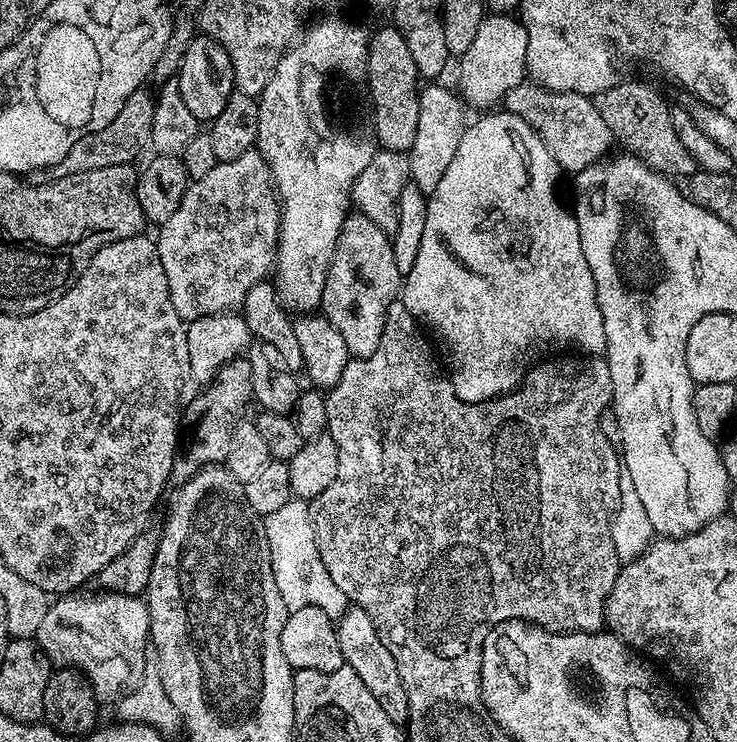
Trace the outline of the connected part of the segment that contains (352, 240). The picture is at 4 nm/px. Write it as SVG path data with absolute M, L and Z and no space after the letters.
M353 211L342 222L338 242L326 274L319 311L342 334L346 350L354 360L370 358L382 342L388 307L397 303L402 288L402 273L394 266L394 250L389 233L382 231L370 218Z

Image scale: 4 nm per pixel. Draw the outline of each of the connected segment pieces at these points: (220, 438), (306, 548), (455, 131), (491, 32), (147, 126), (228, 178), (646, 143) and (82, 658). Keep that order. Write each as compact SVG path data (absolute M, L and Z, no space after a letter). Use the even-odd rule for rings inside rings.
M246 358L228 361L203 390L197 391L190 406L186 406L182 421L183 427L187 429L186 439L183 441L182 451L177 455L172 467L171 483L173 485L185 484L196 472L201 472L209 466L223 465L227 461L234 426L240 423L245 415L244 407L252 403L250 362Z
M294 498L286 502L286 506L274 510L274 514L263 517L263 521L274 582L278 582L278 594L282 594L284 605L290 610L302 606L318 606L318 610L322 610L327 616L343 616L344 611L350 607L350 602L346 594L342 594L342 590L334 586L334 578L330 578L330 570L326 570L318 554L309 501Z
M432 82L419 89L418 95L418 134L414 134L414 146L407 152L410 162L411 183L418 186L425 194L431 194L438 182L442 182L442 174L446 174L446 166L458 150L458 142L462 142L462 134L466 127L464 120L465 105L455 91L443 88L440 82Z
M488 14L478 26L478 34L470 47L458 57L460 64L459 95L465 105L473 104L480 110L492 110L503 101L514 86L525 83L526 30L519 19L512 14Z
M145 89L135 91L109 125L104 126L101 131L96 131L74 142L70 152L58 165L59 175L69 176L78 172L89 172L135 161L134 158L143 147L146 148L149 145L152 137L155 99L150 92L149 94L147 92Z
M259 150L238 154L230 162L217 162L214 170L189 183L186 194L165 224L159 225L156 249L166 270L170 302L186 322L219 312L231 312L244 303L250 286L261 283L273 271L276 244L280 241L280 205L274 191L272 173Z
M628 80L625 84L616 84L613 88L608 88L604 93L601 94L600 97L595 97L594 103L596 105L596 109L598 110L598 114L602 114L602 118L606 121L606 126L610 126L610 130L612 131L615 143L617 145L625 144L627 151L631 153L633 156L637 156L639 160L644 163L646 166L650 166L656 172L661 172L663 176L667 176L669 178L677 178L676 176L681 176L681 178L687 178L692 175L693 172L697 171L696 163L694 162L694 158L690 158L690 153L687 152L686 146L682 146L682 142L678 139L678 134L674 134L674 122L672 121L672 108L670 104L667 104L664 101L664 96L659 92L656 88L651 88L648 84L639 84L636 80Z
M100 590L97 596L80 595L84 594L64 594L53 599L46 610L46 618L42 618L42 626L38 626L34 639L53 665L75 668L77 672L83 672L92 686L92 693L97 701L118 702L139 686L142 674L146 670L146 650L150 646L148 605L139 595L127 592Z

